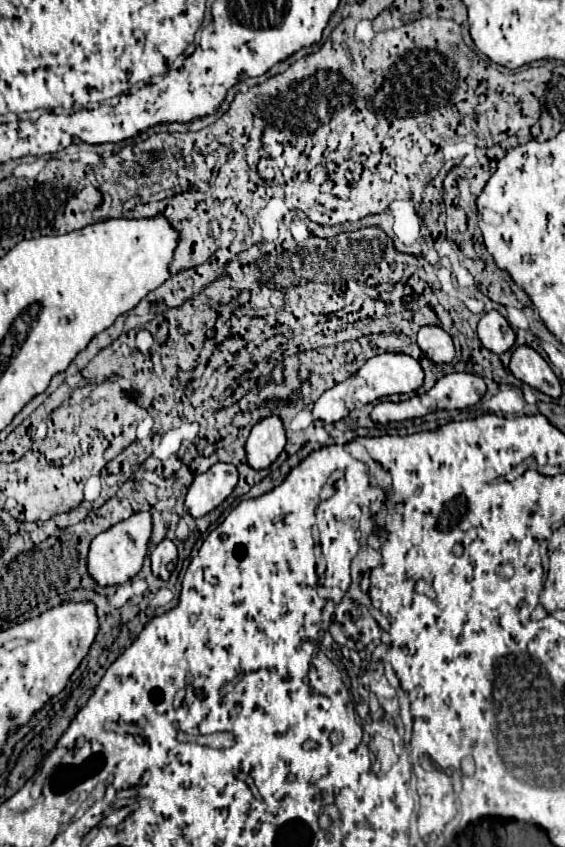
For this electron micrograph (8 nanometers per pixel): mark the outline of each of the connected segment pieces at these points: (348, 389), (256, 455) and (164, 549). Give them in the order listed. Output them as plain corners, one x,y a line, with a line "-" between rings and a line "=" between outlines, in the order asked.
381,353
381,355
375,355
375,357
367,359
365,365
355,375
351,375
343,383
337,383
331,389
327,389
315,401
313,417
321,419
325,423
335,423
335,421
343,419
345,415
349,415
355,401
373,403
373,401
377,401
385,395
417,391
421,385
423,385
423,369
421,369
419,361
415,361
413,357
409,357
405,353
=
277,415
263,417
257,425
253,425
245,451
247,463
253,469
269,467
285,447
285,427
=
163,539
151,553
153,575
167,581
171,571
175,569
175,563
177,563
177,547
175,547
175,543
171,539

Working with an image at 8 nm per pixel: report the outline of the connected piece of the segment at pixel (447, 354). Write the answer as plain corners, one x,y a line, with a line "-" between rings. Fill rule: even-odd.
437,325
421,327
417,333
417,345
421,347
423,355
435,363
451,363
455,357
455,347
449,333

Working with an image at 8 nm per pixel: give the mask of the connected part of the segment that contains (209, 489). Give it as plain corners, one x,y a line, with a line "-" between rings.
215,463
205,473
197,475
187,491
187,511
193,517
203,517
219,507
237,485
237,469
231,463

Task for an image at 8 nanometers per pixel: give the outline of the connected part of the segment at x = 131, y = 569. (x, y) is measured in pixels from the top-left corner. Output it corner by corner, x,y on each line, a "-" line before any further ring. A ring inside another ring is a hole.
147,511
135,513
129,519
125,519
121,523
115,523
107,531
99,533
93,539
91,549
89,549
89,557
87,557
87,567
89,567
91,577
101,587
131,581
139,573
139,569
143,565
143,559
147,555
149,537
151,537
151,513
147,513

